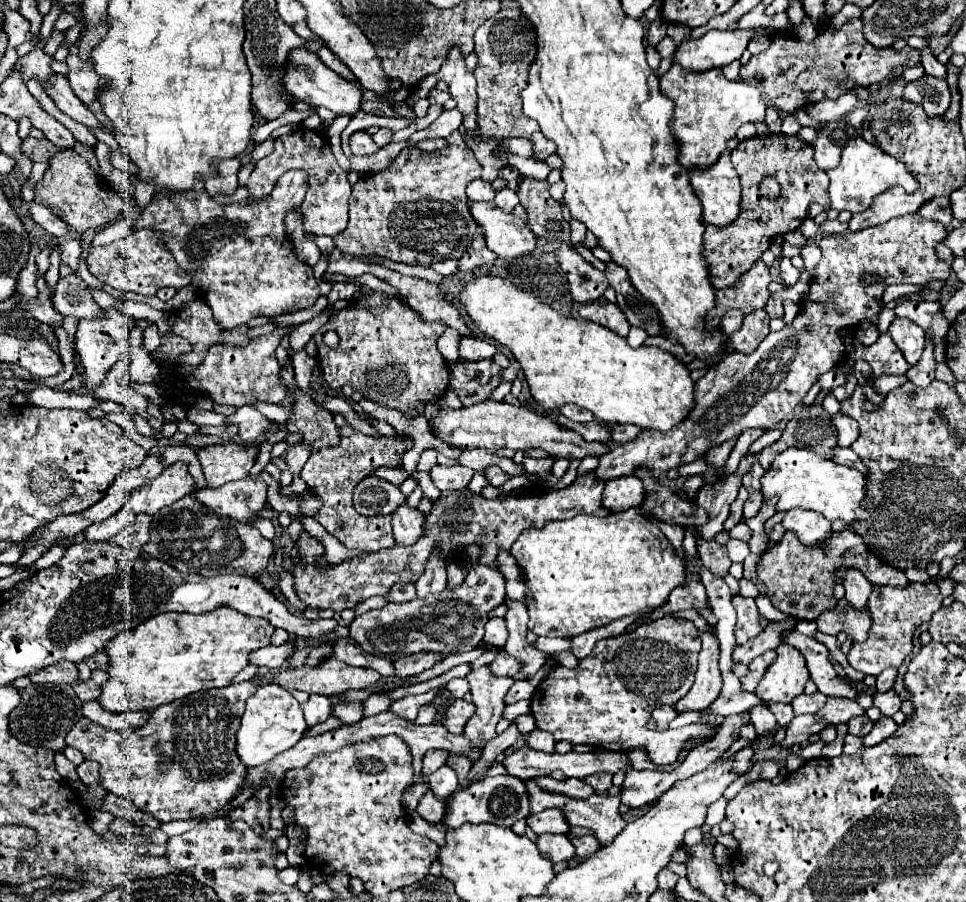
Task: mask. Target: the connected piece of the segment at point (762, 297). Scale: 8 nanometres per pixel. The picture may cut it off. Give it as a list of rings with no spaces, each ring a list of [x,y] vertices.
[[[758,260],[758,264],[760,266],[750,268],[734,288],[716,292],[716,308],[706,316],[706,324],[710,328],[718,326],[728,308],[740,308],[744,314],[748,314],[766,306],[766,302],[772,298],[772,292],[768,290],[770,270],[768,266],[762,266],[762,260]]]

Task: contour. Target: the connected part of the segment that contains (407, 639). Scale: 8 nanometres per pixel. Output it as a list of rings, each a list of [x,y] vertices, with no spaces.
[[[472,564],[466,580],[456,590],[414,598],[404,604],[392,602],[380,610],[356,616],[350,624],[350,638],[354,638],[366,652],[388,660],[418,652],[434,652],[440,656],[464,654],[478,646],[488,622],[488,610],[494,610],[500,604],[504,604],[504,576],[496,568]]]

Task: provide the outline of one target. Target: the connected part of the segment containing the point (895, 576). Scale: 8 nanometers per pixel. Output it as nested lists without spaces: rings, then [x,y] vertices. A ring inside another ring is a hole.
[[[852,530],[832,534],[826,550],[806,548],[792,532],[786,532],[776,546],[768,548],[762,554],[758,562],[758,578],[768,588],[768,598],[778,610],[790,614],[796,620],[816,620],[822,610],[834,606],[836,602],[836,598],[832,596],[834,584],[842,580],[846,568],[860,570],[874,586],[888,584],[896,588],[906,588],[910,584],[904,572],[898,572],[898,568],[882,564],[874,554],[870,554],[862,538],[858,538]]]

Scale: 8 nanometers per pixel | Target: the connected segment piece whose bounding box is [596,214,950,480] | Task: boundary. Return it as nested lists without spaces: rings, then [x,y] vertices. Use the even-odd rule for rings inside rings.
[[[918,214],[900,216],[886,224],[866,228],[862,232],[842,232],[842,234],[824,236],[820,240],[822,260],[816,266],[810,294],[804,298],[800,306],[800,314],[794,318],[794,322],[790,326],[784,326],[778,332],[770,332],[768,338],[764,338],[764,342],[748,356],[740,352],[730,352],[728,356],[724,356],[716,366],[712,366],[702,376],[702,380],[696,382],[694,408],[690,410],[686,420],[682,420],[678,426],[670,428],[668,432],[642,430],[642,434],[638,434],[636,440],[630,440],[618,446],[616,450],[610,450],[608,454],[600,458],[600,466],[596,468],[598,478],[610,480],[618,476],[628,476],[628,474],[634,474],[634,470],[638,468],[668,472],[668,470],[674,470],[674,468],[680,468],[684,464],[704,458],[710,448],[720,446],[722,442],[730,438],[738,438],[748,428],[764,428],[764,430],[776,428],[782,420],[786,420],[792,414],[794,406],[802,402],[802,398],[808,394],[816,378],[832,370],[844,358],[844,344],[838,332],[842,328],[844,330],[854,328],[864,320],[870,320],[876,324],[878,312],[882,310],[882,304],[878,300],[888,284],[906,284],[906,282],[926,284],[934,278],[946,280],[950,276],[950,264],[940,260],[934,252],[934,246],[942,242],[944,238],[946,238],[946,228],[940,222],[926,220]],[[868,272],[876,272],[880,280],[874,284],[866,284],[862,276]]]

